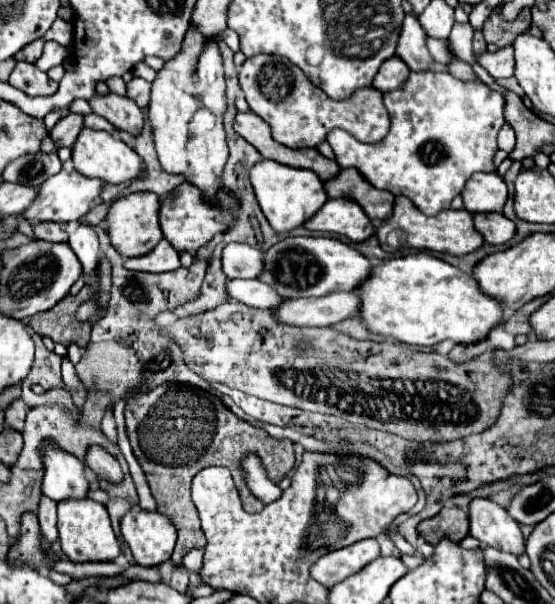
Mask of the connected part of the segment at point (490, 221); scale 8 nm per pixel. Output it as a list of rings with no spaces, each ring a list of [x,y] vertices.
[[[498,212],[474,214],[474,228],[482,234],[486,244],[504,244],[514,236],[516,230],[514,222]]]

